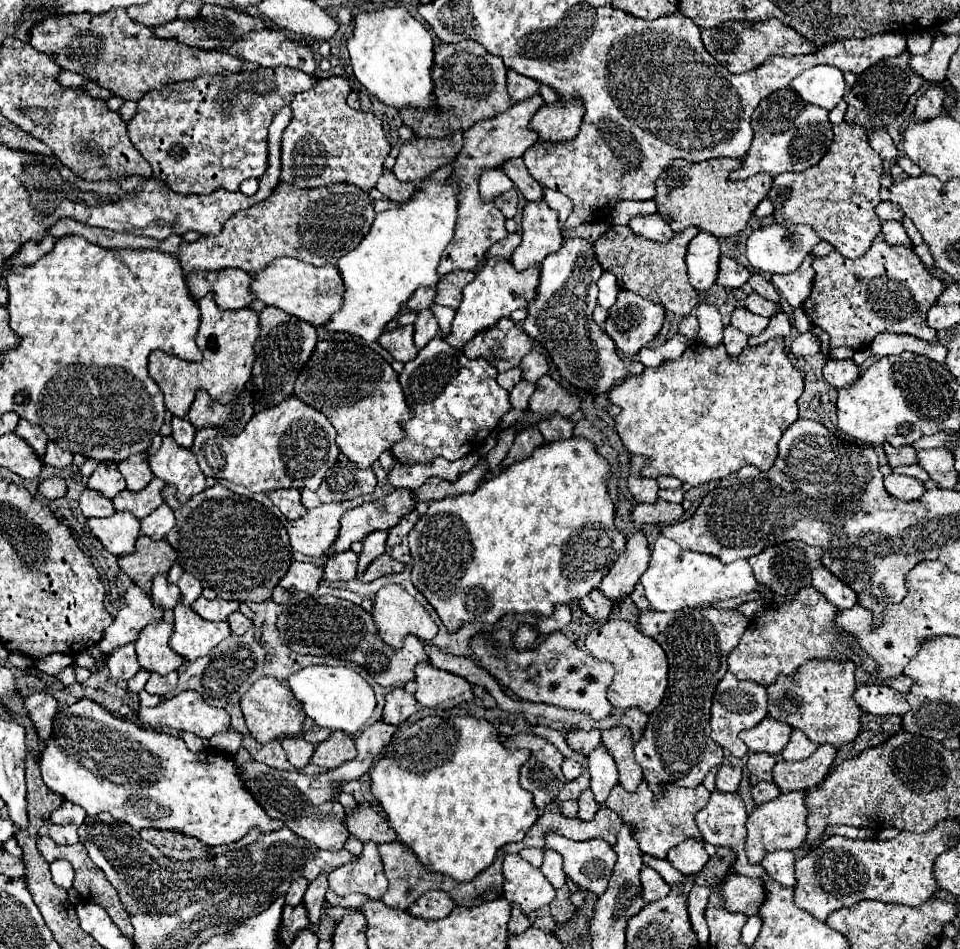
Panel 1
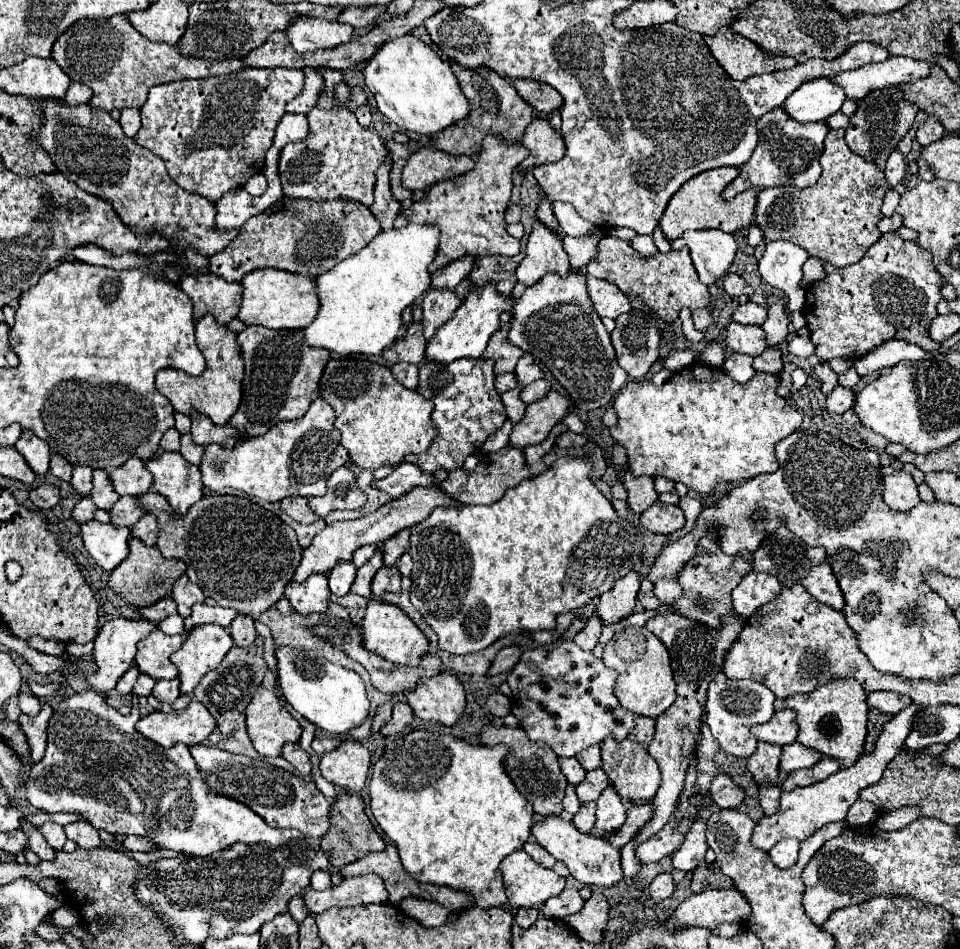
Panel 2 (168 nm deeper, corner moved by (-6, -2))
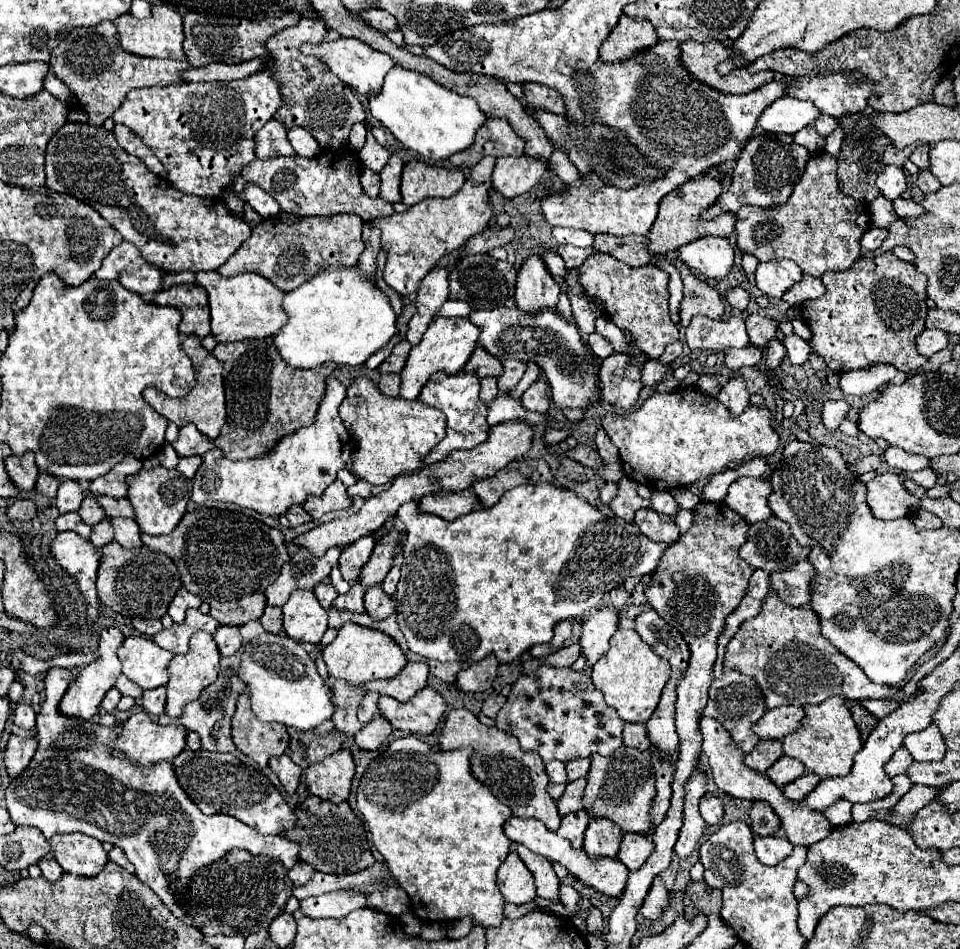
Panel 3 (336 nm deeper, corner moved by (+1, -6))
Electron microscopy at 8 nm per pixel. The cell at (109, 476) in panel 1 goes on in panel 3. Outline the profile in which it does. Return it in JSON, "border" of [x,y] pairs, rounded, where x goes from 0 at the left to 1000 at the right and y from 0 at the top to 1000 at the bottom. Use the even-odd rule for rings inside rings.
{"border":[[[91,519],[84,534],[82,534],[82,541],[84,541],[84,547],[93,553],[99,553],[105,549],[105,545],[109,545],[109,538],[105,536],[105,532],[101,532],[101,522],[97,519]]]}

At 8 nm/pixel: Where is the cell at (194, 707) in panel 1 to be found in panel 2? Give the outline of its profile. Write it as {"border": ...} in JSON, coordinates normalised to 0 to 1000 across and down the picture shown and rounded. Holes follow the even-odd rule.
{"border":[[[206,739],[198,741],[192,749],[177,749],[177,751],[171,751],[171,749],[158,749],[154,753],[150,753],[144,762],[142,762],[142,770],[146,774],[150,774],[152,779],[165,783],[167,787],[181,787],[183,783],[192,783],[196,787],[200,785],[208,785],[221,770],[223,770],[223,760],[221,760],[221,753],[213,747],[213,743],[208,743]]]}

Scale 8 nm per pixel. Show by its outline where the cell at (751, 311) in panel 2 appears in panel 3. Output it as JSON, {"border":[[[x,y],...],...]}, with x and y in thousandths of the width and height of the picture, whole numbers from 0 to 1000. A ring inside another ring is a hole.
{"border":[[[722,334],[716,345],[716,364],[718,368],[734,368],[734,370],[753,370],[757,366],[776,366],[780,361],[780,353],[776,347],[776,338],[772,334],[761,336],[739,336],[739,334]]]}

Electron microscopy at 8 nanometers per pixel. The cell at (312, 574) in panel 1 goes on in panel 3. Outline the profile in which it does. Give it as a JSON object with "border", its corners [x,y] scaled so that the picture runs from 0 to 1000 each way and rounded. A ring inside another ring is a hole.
{"border":[[[309,621],[303,625],[301,633],[295,638],[295,661],[299,671],[316,678],[332,678],[336,667],[341,665],[341,644],[332,638],[328,625],[324,621]]]}

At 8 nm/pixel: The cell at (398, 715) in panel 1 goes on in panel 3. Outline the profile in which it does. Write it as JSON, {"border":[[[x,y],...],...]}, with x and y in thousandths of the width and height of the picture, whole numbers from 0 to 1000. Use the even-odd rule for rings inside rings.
{"border":[[[393,753],[384,764],[380,764],[370,774],[370,783],[374,789],[389,791],[401,783],[401,779],[407,774],[407,770],[409,770],[409,766],[405,764],[405,760],[401,760],[401,756],[397,756],[397,753]]]}

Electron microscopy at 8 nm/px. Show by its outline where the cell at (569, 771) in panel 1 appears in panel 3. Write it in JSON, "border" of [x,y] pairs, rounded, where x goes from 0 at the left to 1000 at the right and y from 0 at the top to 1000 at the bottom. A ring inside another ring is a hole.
{"border":[[[574,802],[568,808],[570,808],[570,817],[572,817],[574,825],[591,825],[591,812],[589,812],[586,802]]]}

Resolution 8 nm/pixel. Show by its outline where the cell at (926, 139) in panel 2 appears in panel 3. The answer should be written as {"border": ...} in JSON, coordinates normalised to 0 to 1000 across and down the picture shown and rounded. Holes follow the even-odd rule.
{"border":[[[957,153],[951,161],[949,161],[949,170],[957,176],[957,178],[966,178],[968,176],[968,153]]]}

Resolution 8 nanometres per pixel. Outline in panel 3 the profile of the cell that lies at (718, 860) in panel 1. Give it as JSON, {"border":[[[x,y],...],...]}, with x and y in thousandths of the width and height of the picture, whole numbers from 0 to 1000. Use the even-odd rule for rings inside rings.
{"border":[[[720,928],[714,937],[714,962],[722,964],[724,960],[732,960],[739,964],[747,964],[751,958],[751,937],[743,937],[734,933],[734,928]]]}

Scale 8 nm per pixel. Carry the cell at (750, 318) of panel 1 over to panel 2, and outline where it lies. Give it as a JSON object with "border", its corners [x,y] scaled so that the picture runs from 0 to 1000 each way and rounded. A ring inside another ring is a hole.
{"border":[[[760,340],[756,345],[756,355],[754,361],[760,370],[765,372],[775,372],[781,376],[790,376],[796,372],[796,368],[800,366],[798,355],[796,355],[796,347],[788,345],[788,342],[767,342]]]}

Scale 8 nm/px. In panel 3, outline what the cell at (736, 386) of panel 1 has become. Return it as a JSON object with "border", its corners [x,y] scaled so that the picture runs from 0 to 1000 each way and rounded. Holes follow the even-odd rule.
{"border":[[[726,406],[707,408],[701,414],[680,414],[670,423],[668,429],[651,437],[632,435],[626,448],[634,463],[645,471],[647,492],[651,501],[682,517],[724,511],[728,505],[743,503],[753,494],[764,494],[786,482],[801,482],[811,471],[811,458],[805,452],[803,433],[799,429],[780,429],[776,435],[764,439],[759,437],[759,431],[755,431],[745,418],[728,412]]]}

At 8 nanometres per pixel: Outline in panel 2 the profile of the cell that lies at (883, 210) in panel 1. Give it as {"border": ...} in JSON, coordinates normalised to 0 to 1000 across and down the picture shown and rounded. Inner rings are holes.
{"border":[[[929,227],[929,229],[921,229],[917,235],[915,235],[915,241],[917,246],[927,246],[927,243],[935,243],[940,239],[940,233],[938,233],[938,227]]]}

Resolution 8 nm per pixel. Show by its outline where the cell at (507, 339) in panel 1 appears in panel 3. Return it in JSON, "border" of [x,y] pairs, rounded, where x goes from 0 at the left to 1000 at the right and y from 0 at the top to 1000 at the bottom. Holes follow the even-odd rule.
{"border":[[[497,366],[497,368],[493,370],[491,378],[486,380],[486,385],[484,385],[482,389],[484,389],[484,391],[486,391],[486,389],[489,389],[489,391],[495,391],[499,399],[509,397],[509,395],[520,397],[520,395],[524,393],[524,385],[522,385],[522,380],[520,380],[518,376],[507,374],[505,368],[501,368],[501,366]]]}

